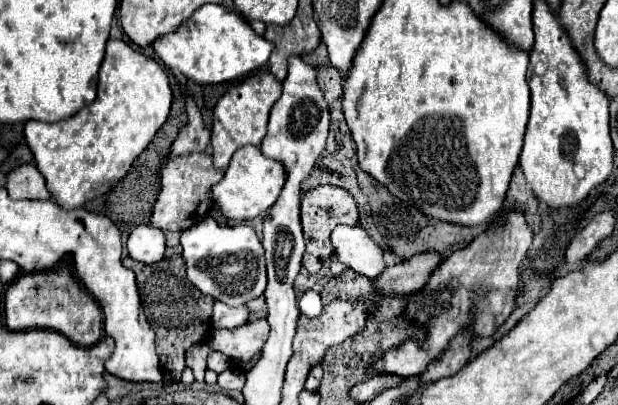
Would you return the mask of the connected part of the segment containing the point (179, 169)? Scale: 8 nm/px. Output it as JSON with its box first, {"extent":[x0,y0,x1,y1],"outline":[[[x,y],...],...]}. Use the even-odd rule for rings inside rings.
{"extent":[149,151,225,231],"outline":[[[199,151],[199,153],[189,153],[189,155],[167,155],[161,161],[161,191],[157,195],[157,201],[153,205],[153,213],[149,219],[149,225],[167,229],[167,231],[183,231],[187,227],[187,221],[191,215],[199,209],[199,205],[205,201],[205,215],[213,207],[211,201],[211,187],[221,181],[225,173],[215,169],[211,163],[211,153]]]}

